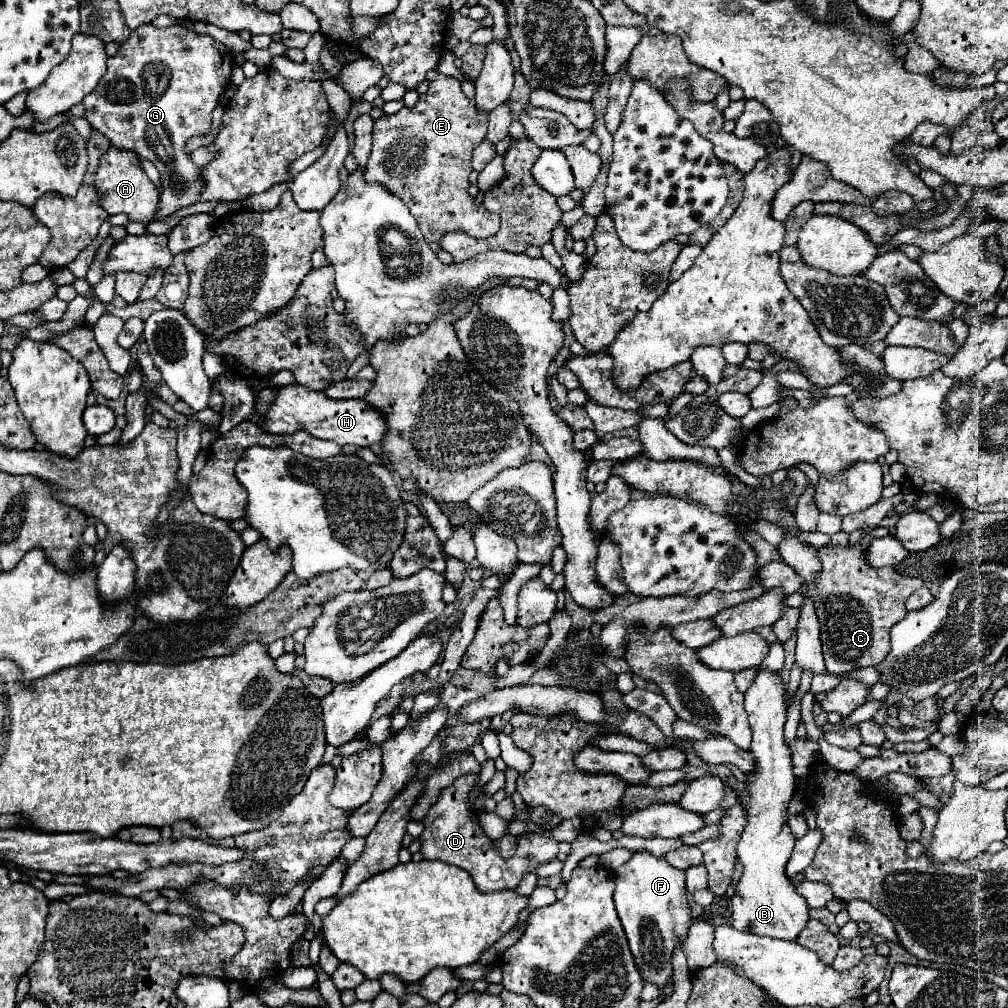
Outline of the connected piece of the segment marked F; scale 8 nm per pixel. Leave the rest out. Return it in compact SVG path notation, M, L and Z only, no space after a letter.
M639 851L615 871L615 885L615 909L641 979L657 985L663 993L673 975L673 949L687 939L689 925L693 923L685 891L685 873L673 869L661 857Z

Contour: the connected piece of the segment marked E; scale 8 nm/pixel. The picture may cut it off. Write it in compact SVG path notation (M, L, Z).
M437 75L431 89L419 95L415 107L403 107L395 115L383 115L373 125L373 151L365 167L365 181L377 181L397 195L411 211L427 243L437 243L449 231L465 231L475 239L497 233L501 219L469 197L471 153L487 135L487 113L479 113L475 101L465 97L459 81Z

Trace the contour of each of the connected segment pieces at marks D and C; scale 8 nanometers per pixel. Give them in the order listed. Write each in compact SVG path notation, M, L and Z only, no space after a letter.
M465 775L465 777L459 777L451 787L443 789L443 793L439 795L439 801L429 809L427 817L423 819L425 831L421 835L421 853L425 859L443 861L465 869L479 891L495 893L495 891L515 889L525 875L535 873L539 865L557 859L559 843L547 837L543 831L535 831L532 835L519 836L514 857L503 859L495 851L493 841L485 835L481 825L469 819L473 815L473 809L467 797L469 797L469 791L475 787L475 783L477 783L477 775Z
M821 547L821 577L811 595L821 621L825 667L833 675L845 675L863 667L877 667L889 653L889 629L905 617L907 597L923 587L921 579L895 573L893 567L875 569L865 561L865 547Z

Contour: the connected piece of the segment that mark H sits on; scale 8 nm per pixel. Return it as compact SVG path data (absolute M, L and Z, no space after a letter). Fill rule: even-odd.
M297 383L277 389L275 403L261 417L263 417L263 421L259 423L259 427L265 433L291 435L291 433L303 429L317 439L331 439L331 441L339 443L341 447L343 445L369 447L373 443L381 443L381 439L387 431L387 425L385 425L385 419L381 417L381 413L377 409L373 409L371 405L367 405L363 399L335 401L335 399L329 399L325 393L305 389Z

